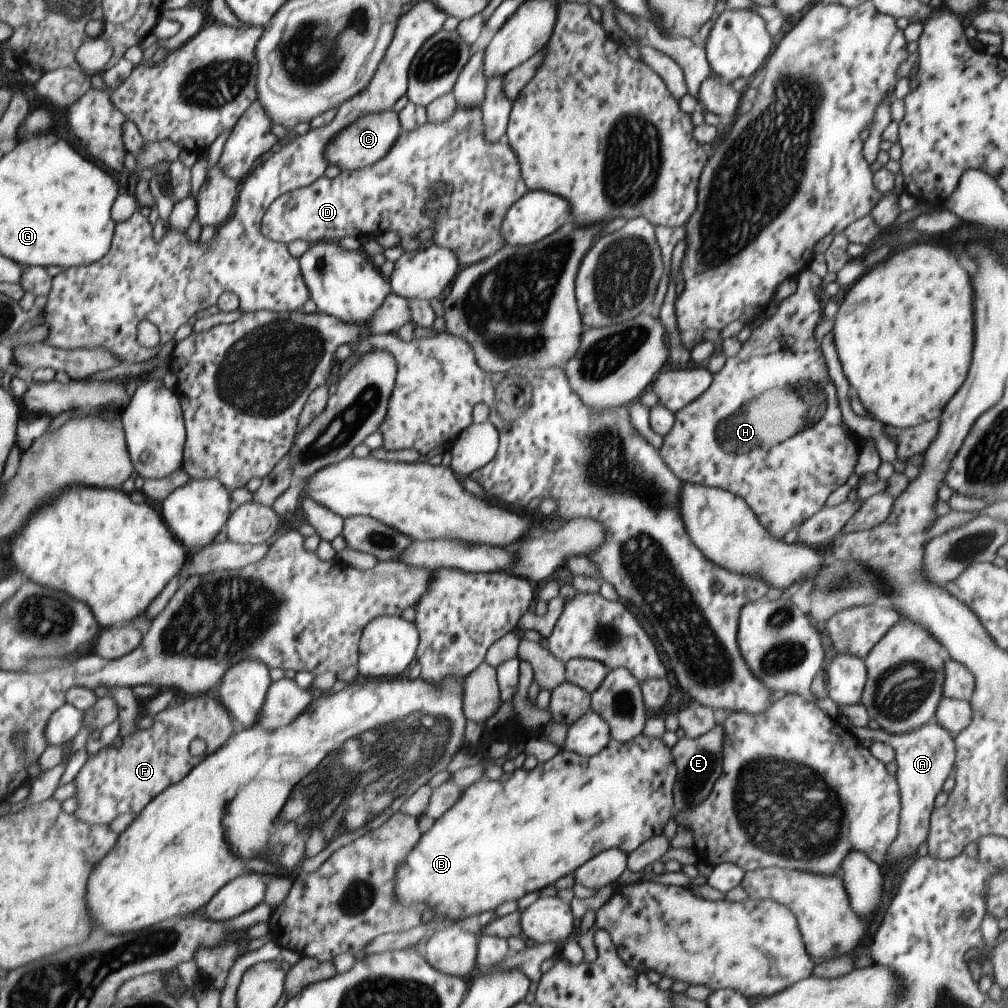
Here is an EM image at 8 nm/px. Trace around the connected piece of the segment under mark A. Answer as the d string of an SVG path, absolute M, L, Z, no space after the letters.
M938 722L923 724L917 730L906 732L905 734L886 734L883 729L874 732L874 736L881 742L889 744L894 748L895 762L897 769L895 780L899 783L899 792L902 793L902 812L898 836L887 850L887 864L881 864L879 870L885 875L891 867L898 864L891 862L902 862L901 858L907 854L913 854L915 848L925 842L925 836L930 834L930 814L933 808L933 798L941 791L941 784L949 776L951 768L957 758L957 750L954 748L954 737L947 732Z

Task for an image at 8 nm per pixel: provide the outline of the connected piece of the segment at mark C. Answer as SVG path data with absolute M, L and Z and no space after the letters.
M389 110L389 112L377 112L359 116L355 123L349 124L327 148L325 156L329 160L329 166L333 165L344 170L357 170L365 166L375 164L390 151L394 141L399 137L399 119L398 113Z

